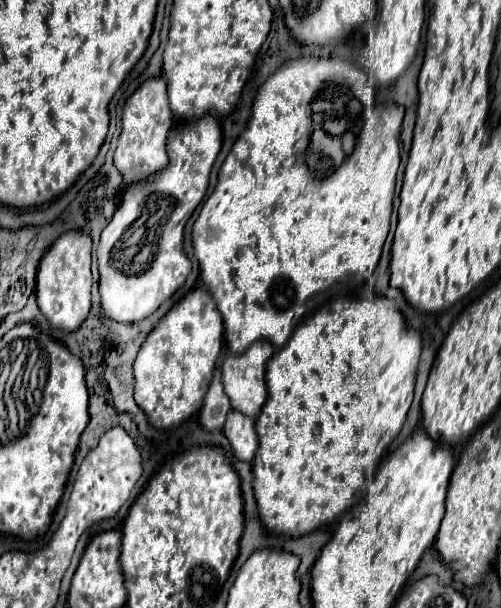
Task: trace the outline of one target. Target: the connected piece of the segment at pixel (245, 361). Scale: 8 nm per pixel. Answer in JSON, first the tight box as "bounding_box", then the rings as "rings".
{"bounding_box":[223,341,273,417],"rings":[[[257,341],[247,349],[247,353],[231,355],[227,353],[223,363],[223,385],[225,393],[231,399],[233,409],[239,409],[243,415],[257,417],[263,401],[267,399],[265,385],[265,367],[273,355],[273,345],[267,341]]]}

